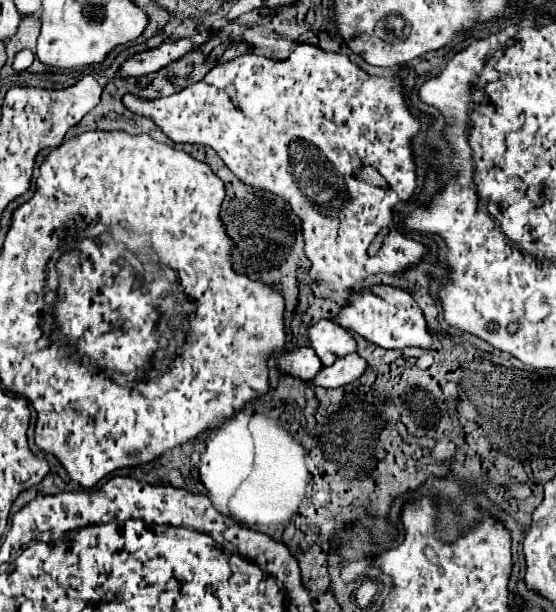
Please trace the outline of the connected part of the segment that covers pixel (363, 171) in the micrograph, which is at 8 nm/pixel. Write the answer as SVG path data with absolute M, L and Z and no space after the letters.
M295 47L295 51L291 53L291 57L287 61L273 61L273 59L267 59L267 57L247 53L247 55L241 55L241 57L233 59L233 61L229 61L229 63L221 63L221 65L213 67L199 83L195 83L195 85L175 93L175 95L161 97L161 99L155 99L155 101L145 101L145 99L139 99L135 95L125 95L123 103L133 113L153 119L155 125L175 143L201 143L201 145L213 147L217 151L217 155L225 161L225 165L243 183L251 185L255 189L271 191L275 195L285 197L289 201L293 213L299 215L301 221L303 221L305 253L307 253L309 261L313 263L313 271L317 273L321 283L331 287L333 291L347 293L349 289L357 289L357 287L363 285L365 277L371 275L371 273L389 273L389 275L403 273L407 269L407 265L415 265L423 257L425 247L421 243L413 241L413 239L407 239L405 235L401 235L397 231L397 227L393 223L393 211L391 211L393 205L399 203L399 199L409 199L413 195L413 191L415 191L415 163L413 163L409 139L413 135L417 135L417 131L419 131L419 121L405 107L403 85L401 85L401 81L397 77L371 77L363 69L359 69L355 63L351 63L351 59L347 55L343 55L343 53L297 53L297 47Z

